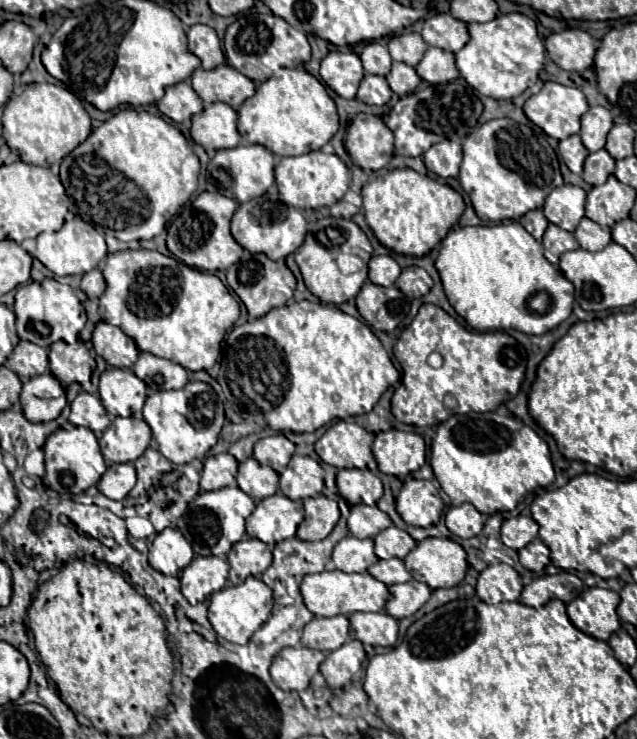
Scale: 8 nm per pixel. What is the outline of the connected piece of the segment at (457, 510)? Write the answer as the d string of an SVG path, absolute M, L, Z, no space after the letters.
M472 504L452 506L446 512L446 528L460 538L474 538L484 526L482 514Z

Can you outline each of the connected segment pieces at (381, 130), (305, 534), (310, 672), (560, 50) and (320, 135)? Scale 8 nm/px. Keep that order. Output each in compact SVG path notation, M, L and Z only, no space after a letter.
M358 114L346 134L346 150L362 170L382 170L394 156L394 136L382 118Z
M322 494L314 496L314 498L306 498L304 510L306 510L306 514L304 514L302 524L298 526L296 536L306 542L324 540L340 518L338 504Z
M306 646L282 648L270 666L270 676L278 688L302 692L308 688L324 658L326 656L320 650Z
M568 28L564 32L550 34L544 40L544 44L546 44L548 56L562 70L582 72L594 64L596 40L580 28Z
M278 68L238 112L240 134L250 144L260 144L276 156L300 156L320 150L338 132L338 112L326 88L304 68Z

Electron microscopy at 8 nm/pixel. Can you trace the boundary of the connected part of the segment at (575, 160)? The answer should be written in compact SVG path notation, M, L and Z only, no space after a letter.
M574 134L574 136L570 136L570 138L566 138L566 140L560 142L560 156L562 156L564 164L566 164L574 174L582 174L582 164L584 164L584 160L586 160L586 156L588 156L588 150L586 150L586 146L582 144L580 136Z

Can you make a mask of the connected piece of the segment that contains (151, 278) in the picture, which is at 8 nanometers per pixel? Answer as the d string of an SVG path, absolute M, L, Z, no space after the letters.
M154 250L110 254L102 266L106 292L100 296L100 316L130 336L142 352L172 360L186 370L208 370L220 356L220 342L240 318L240 306L230 290L210 272L200 272Z

